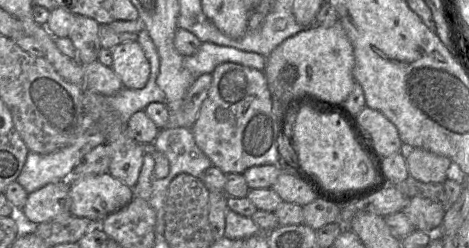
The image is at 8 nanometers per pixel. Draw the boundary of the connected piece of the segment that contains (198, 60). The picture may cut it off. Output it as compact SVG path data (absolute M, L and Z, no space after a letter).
M210 42L201 43L194 55L184 57L185 67L195 78L207 73L212 74L214 69L224 62L233 62L263 71L266 58L258 53L246 52Z

